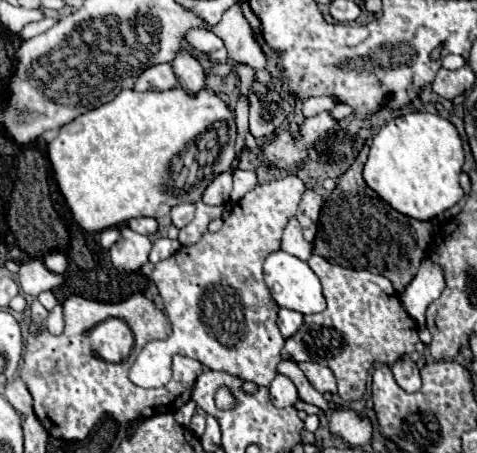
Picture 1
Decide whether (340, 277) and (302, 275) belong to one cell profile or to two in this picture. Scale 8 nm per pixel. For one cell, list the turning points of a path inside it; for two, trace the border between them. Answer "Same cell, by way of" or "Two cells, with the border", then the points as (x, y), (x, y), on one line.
Two cells, with the border (304, 315), (316, 314), (326, 308), (321, 281), (317, 274), (309, 268), (307, 261)

